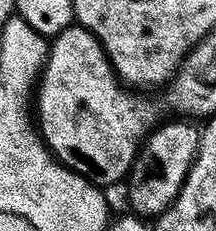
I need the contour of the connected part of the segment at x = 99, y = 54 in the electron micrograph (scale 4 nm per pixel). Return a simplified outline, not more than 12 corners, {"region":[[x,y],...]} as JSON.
{"region":[[77,25],[49,40],[36,126],[103,189],[160,123]]}

